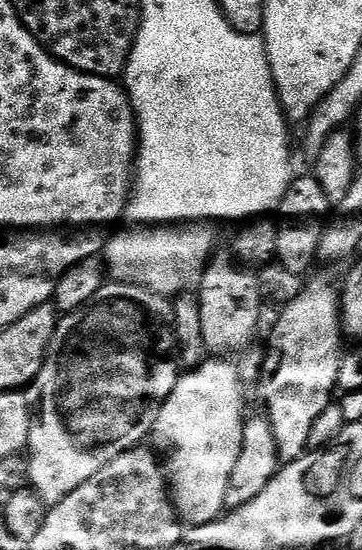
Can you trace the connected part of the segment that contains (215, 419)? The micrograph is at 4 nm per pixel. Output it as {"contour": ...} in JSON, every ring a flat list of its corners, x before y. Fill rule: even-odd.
{"contour":[[224,357,211,358,178,377,171,396,157,413,152,429,155,438,157,434,156,449,163,455,163,469,167,475,173,505,182,519,194,518,192,521,197,524,216,519,226,509,225,496,229,477,235,468,235,460,239,460,247,421,245,394,241,391,241,378,237,375,236,368,231,363,224,362,229,361]]}

